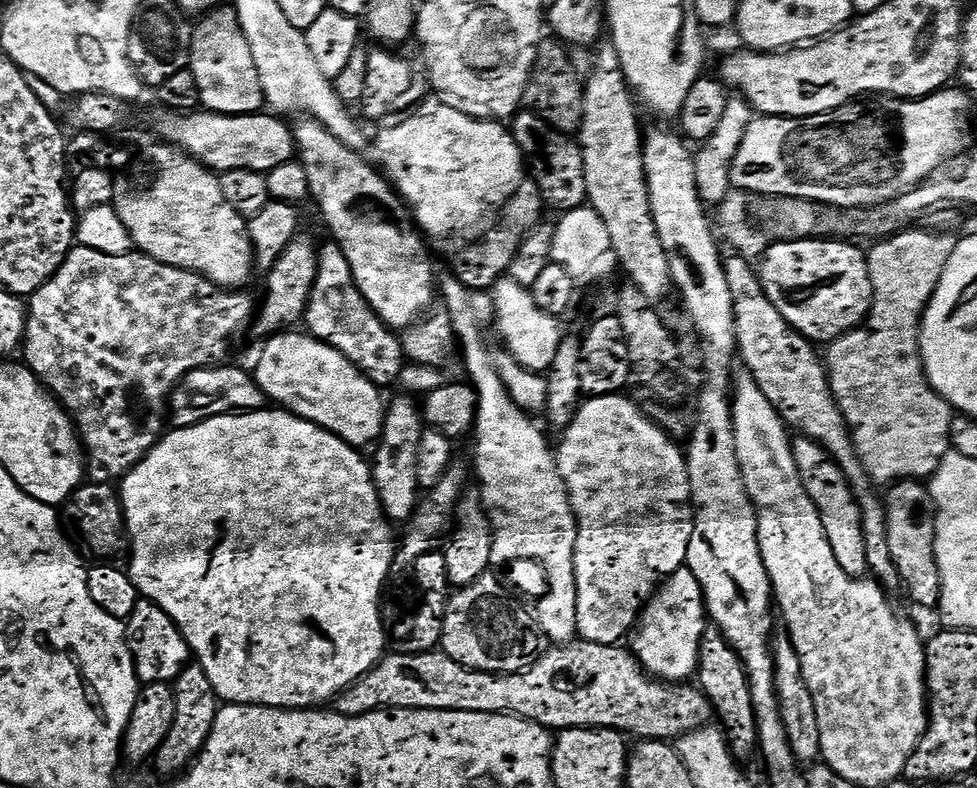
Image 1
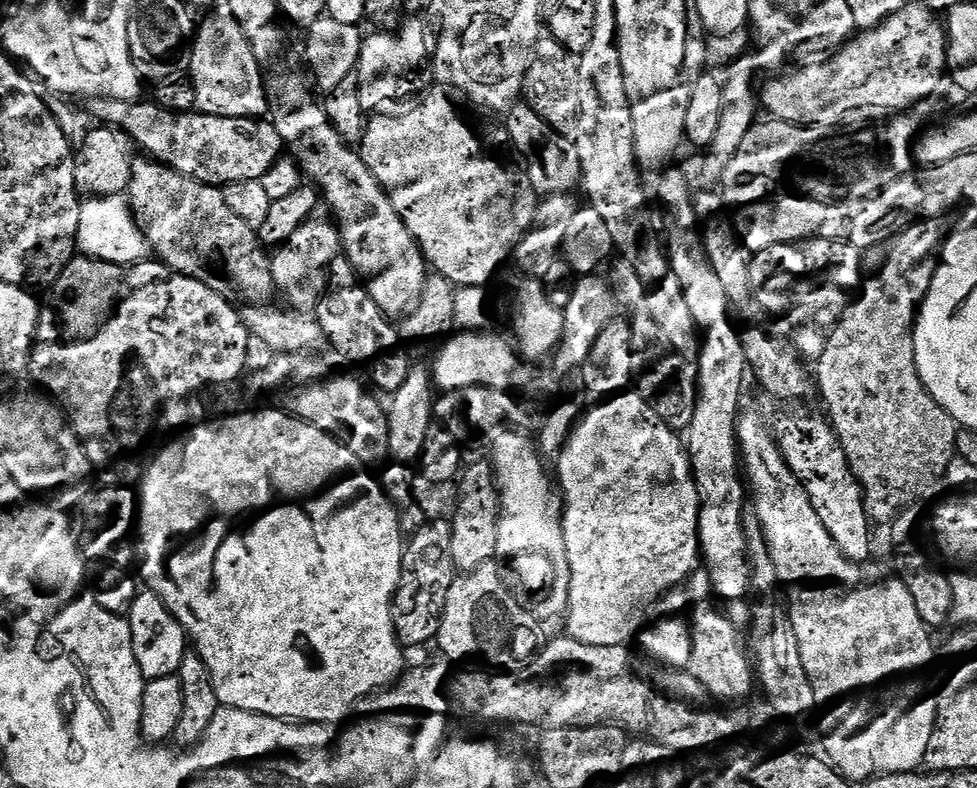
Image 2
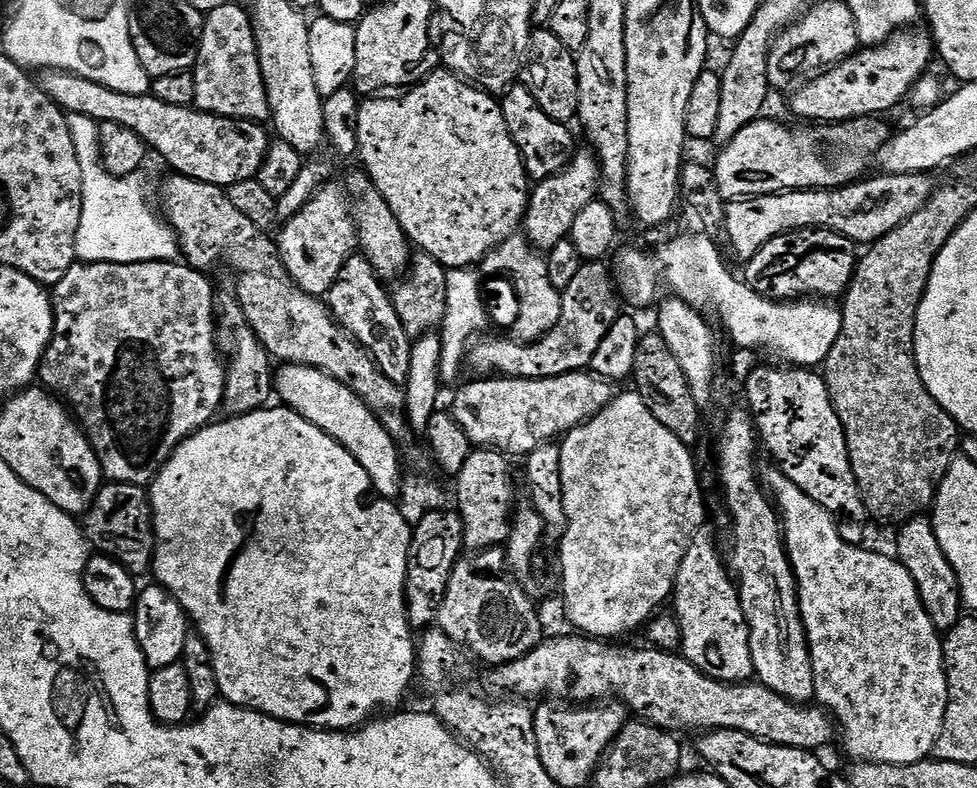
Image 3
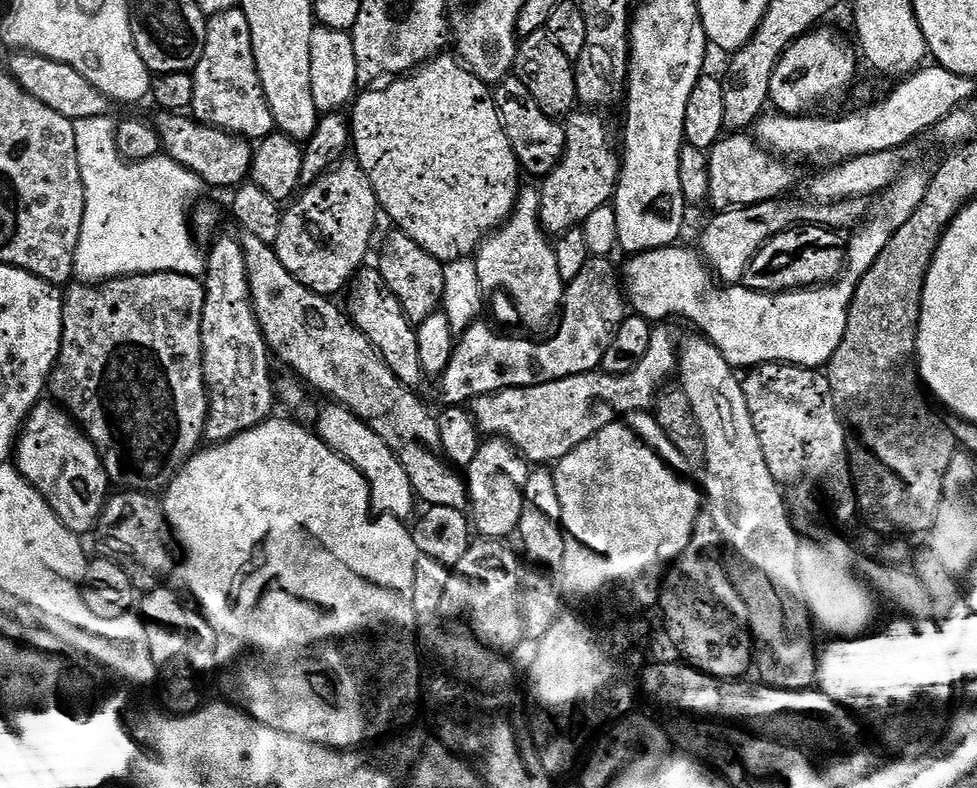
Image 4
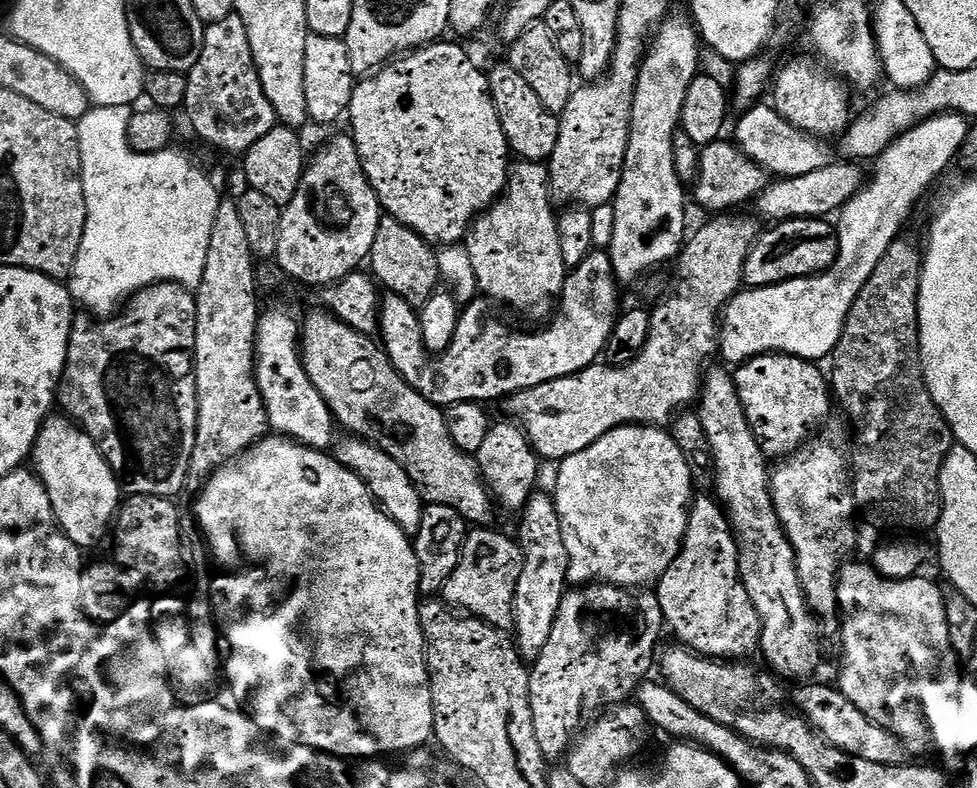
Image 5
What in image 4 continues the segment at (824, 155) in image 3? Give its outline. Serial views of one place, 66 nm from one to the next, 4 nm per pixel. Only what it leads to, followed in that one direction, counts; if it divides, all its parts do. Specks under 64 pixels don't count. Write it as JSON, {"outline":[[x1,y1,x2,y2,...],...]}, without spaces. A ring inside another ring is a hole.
{"outline":[[728,134,716,141,708,152,710,194,713,209,742,208,746,204,761,204,783,197,792,184,792,172,781,157,761,148,748,134]]}

